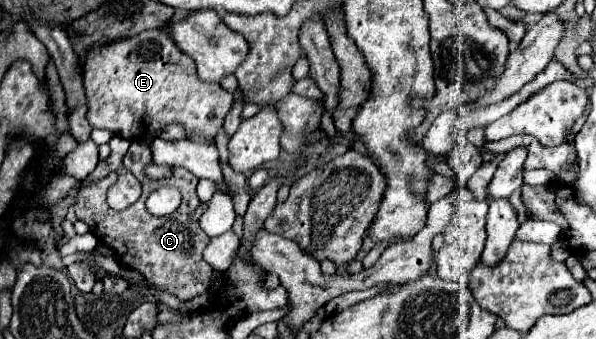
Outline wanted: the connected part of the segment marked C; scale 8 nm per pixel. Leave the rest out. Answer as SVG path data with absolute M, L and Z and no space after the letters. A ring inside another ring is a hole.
M133 142L127 156L125 156L125 168L131 170L137 180L143 184L143 194L141 198L131 204L125 210L113 210L107 204L107 188L117 180L117 174L111 172L107 178L99 180L97 184L87 186L85 190L79 190L77 194L77 204L75 204L75 214L77 218L83 216L93 216L93 224L89 224L91 232L97 236L99 244L111 250L111 256L127 270L139 272L147 282L155 284L159 290L165 290L169 294L175 294L181 300L191 300L195 296L201 296L203 292L209 290L211 278L213 278L213 266L203 260L203 250L209 244L209 236L201 230L199 222L191 218L191 212L201 204L195 192L197 186L197 176L193 176L189 170L175 166L171 176L161 178L161 180L151 180L145 174L145 168L153 162L153 154L149 146ZM159 186L175 186L183 194L181 208L177 208L169 216L153 216L145 208L147 196L153 192L153 188Z

